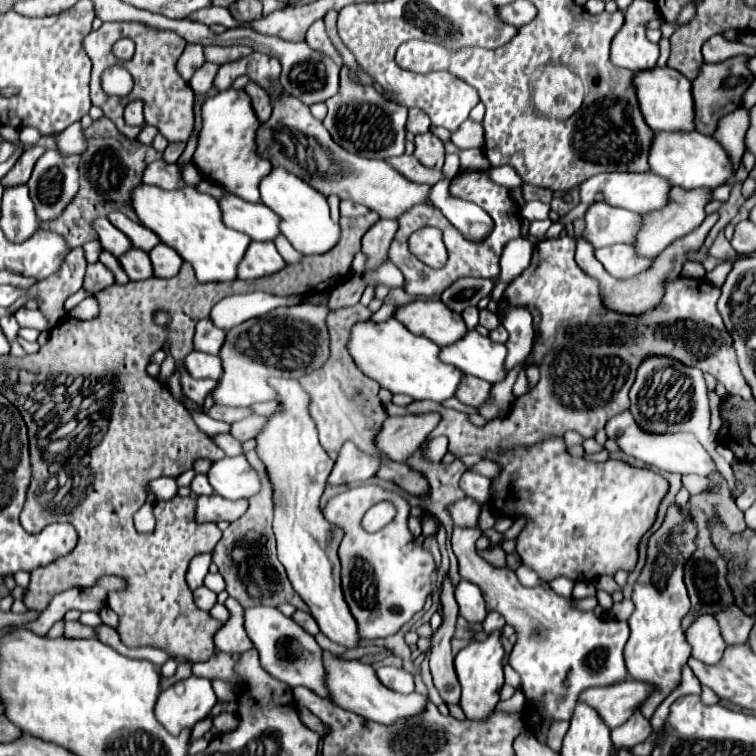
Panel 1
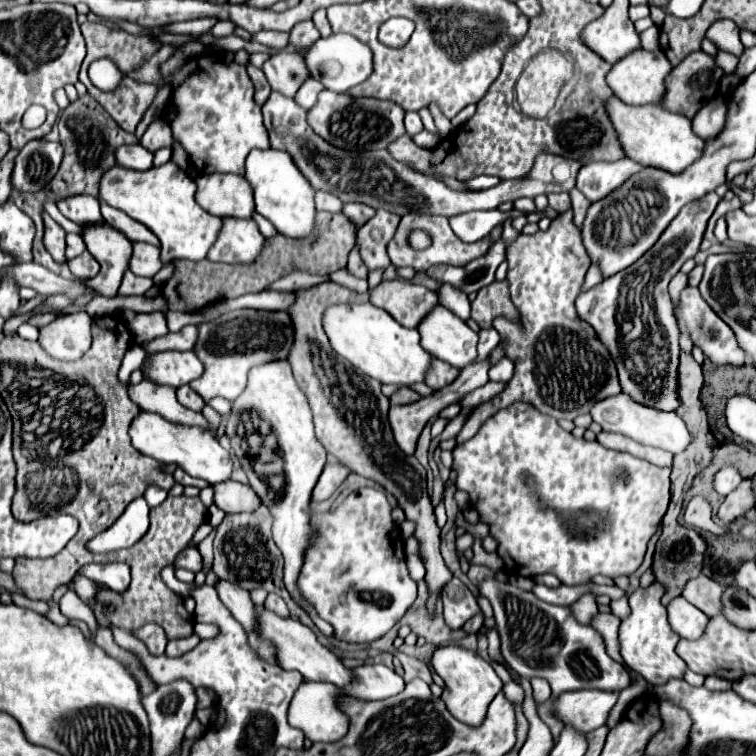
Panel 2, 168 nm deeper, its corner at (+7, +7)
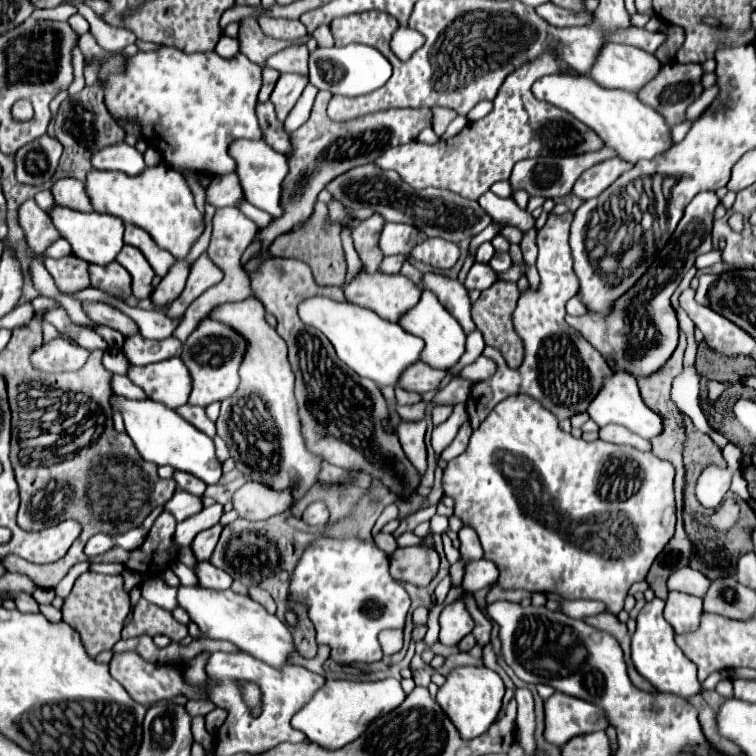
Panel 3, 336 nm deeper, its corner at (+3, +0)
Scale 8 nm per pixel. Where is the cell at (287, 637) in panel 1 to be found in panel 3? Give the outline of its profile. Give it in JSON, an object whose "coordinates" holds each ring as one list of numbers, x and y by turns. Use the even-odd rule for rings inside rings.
{"coordinates":[[198,563,196,575,200,579,200,585,212,591,226,591,232,585,232,577,222,569,216,569,212,563]]}

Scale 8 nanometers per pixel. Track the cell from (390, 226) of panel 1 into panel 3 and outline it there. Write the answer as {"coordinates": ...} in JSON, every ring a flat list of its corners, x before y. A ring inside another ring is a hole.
{"coordinates":[[386,223,380,233,380,251,384,257,388,255,400,255,412,251,420,239,428,239,422,231,416,231,416,227,408,227,406,223]]}

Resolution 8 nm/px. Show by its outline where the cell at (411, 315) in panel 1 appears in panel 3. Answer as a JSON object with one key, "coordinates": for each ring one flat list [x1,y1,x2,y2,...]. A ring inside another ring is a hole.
{"coordinates":[[362,271,346,289,350,303,372,309,386,321,398,323,418,301,422,291,404,275,368,275]]}

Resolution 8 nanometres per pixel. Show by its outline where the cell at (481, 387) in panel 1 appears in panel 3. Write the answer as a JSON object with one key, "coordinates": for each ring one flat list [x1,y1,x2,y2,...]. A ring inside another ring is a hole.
{"coordinates":[[416,363,408,367,408,371,404,371,404,379,400,379,400,387,422,395,428,391,436,391,444,377,446,377,444,369,434,369,426,363]]}

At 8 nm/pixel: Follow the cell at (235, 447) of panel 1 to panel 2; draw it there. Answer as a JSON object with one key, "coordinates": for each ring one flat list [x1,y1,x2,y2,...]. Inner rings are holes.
{"coordinates":[[142,380,140,384,128,384,128,396,142,410,158,412,172,422,180,422,186,426,202,426,204,430,210,430,200,412,192,412,176,400,176,390,172,390,170,386,158,386,154,382]]}

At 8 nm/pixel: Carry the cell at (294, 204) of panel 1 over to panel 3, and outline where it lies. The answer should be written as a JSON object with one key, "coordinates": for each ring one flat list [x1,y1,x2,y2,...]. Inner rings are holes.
{"coordinates":[[240,139,232,143,230,155,236,159,236,173,240,177,240,185,244,187,244,197,248,203,256,205,258,209,270,213,272,217,282,217,282,183,288,175,288,159,278,151,272,151,264,141,246,141]]}

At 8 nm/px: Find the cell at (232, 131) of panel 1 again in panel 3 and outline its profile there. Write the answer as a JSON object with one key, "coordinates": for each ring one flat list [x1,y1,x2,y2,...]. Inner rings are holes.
{"coordinates":[[162,47,160,51,140,51,130,57,122,75,110,75,104,99,114,117,138,119,142,123,142,137,154,145,170,167,188,167,200,175,228,175,236,173,236,161,230,155,230,143,236,139,264,139,254,111,256,97,262,83,262,67,244,59,238,53,234,59,222,59,210,53,182,53,176,47]]}

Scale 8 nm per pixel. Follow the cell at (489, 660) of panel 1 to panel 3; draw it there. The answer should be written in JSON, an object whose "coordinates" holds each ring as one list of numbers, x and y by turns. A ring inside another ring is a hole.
{"coordinates":[[480,665,480,667,454,667,452,671,448,671,446,683,438,689,436,701,444,709,444,713,452,719,462,739,474,739,482,735,498,717,502,707,502,697,504,697,502,679,494,671]]}

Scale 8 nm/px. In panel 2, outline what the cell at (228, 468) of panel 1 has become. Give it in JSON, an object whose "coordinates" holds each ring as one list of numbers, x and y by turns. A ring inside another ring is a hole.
{"coordinates":[[140,410,138,416,132,420,128,434,132,446,138,452,164,464,176,464,194,478,208,480,210,484,226,482,230,478,232,472,230,452,226,452,214,436,208,436,208,432,200,432,200,428,184,428,184,424,172,424,170,420,164,420,164,416,160,414]]}

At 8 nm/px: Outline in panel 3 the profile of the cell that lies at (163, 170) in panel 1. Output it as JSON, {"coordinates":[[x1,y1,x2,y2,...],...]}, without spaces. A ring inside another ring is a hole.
{"coordinates":[[118,143,116,147,108,147,104,151,98,151,96,157,92,157,94,169,106,169,106,171,122,171,126,175,140,175,148,167,144,163,144,155,126,143]]}

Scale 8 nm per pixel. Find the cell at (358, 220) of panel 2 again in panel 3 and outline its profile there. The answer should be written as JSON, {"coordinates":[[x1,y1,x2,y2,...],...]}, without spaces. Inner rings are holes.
{"coordinates":[[372,215,364,221,360,221,352,231,354,247,356,247,356,251,364,263,364,269,368,273,376,273,378,265,382,261,382,255,378,251,378,235,380,235,382,225,384,225,384,217]]}

